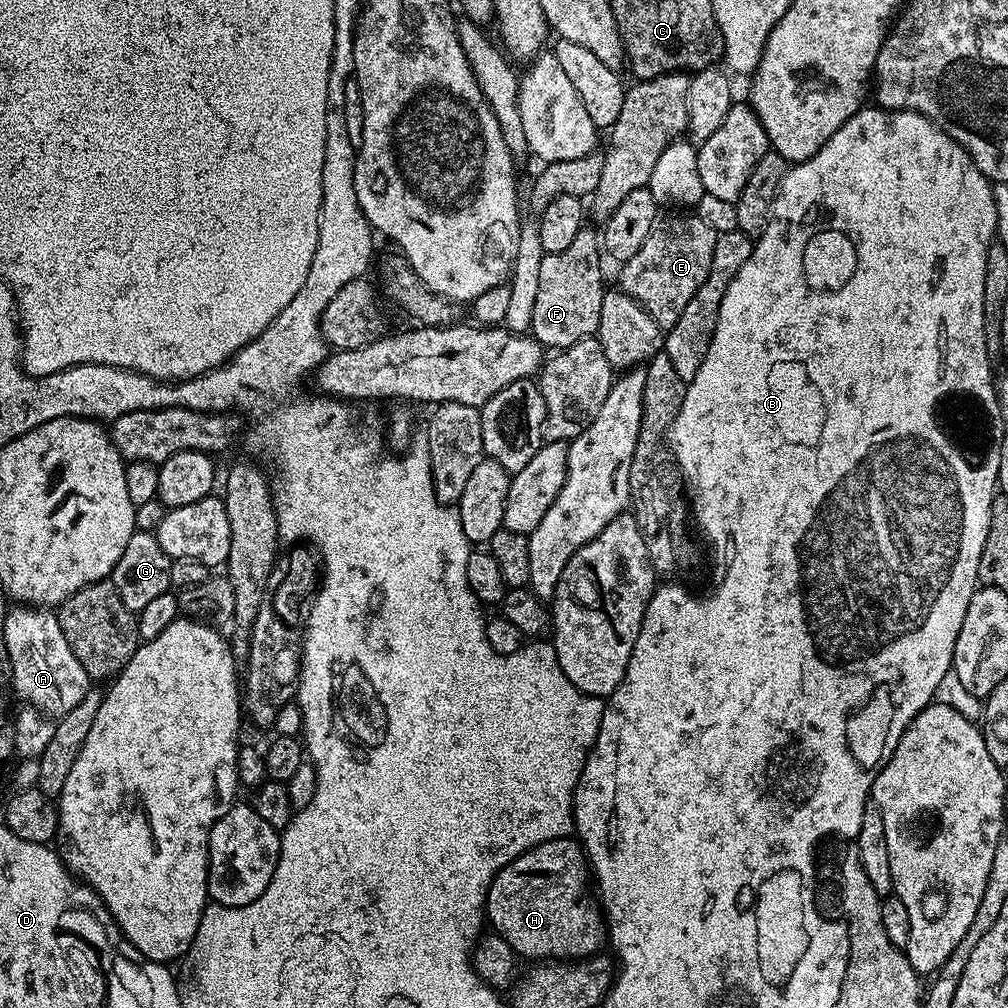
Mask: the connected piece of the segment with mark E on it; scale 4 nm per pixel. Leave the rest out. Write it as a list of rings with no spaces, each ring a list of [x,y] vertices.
[[[694,214],[657,219],[646,242],[642,242],[642,250],[619,265],[619,291],[630,294],[630,298],[638,301],[646,314],[658,322],[660,329],[672,328],[674,322],[682,318],[682,310],[686,310],[698,286],[706,282],[706,274],[710,274],[710,258],[714,258],[717,235]]]

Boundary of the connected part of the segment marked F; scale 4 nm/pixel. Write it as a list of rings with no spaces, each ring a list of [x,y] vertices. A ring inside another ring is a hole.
[[[585,226],[578,230],[567,250],[550,252],[542,258],[530,334],[545,349],[569,348],[574,346],[574,342],[582,342],[582,338],[596,336],[598,318],[602,318],[602,298],[606,291],[600,256],[602,244],[597,229],[595,232],[591,226]]]

